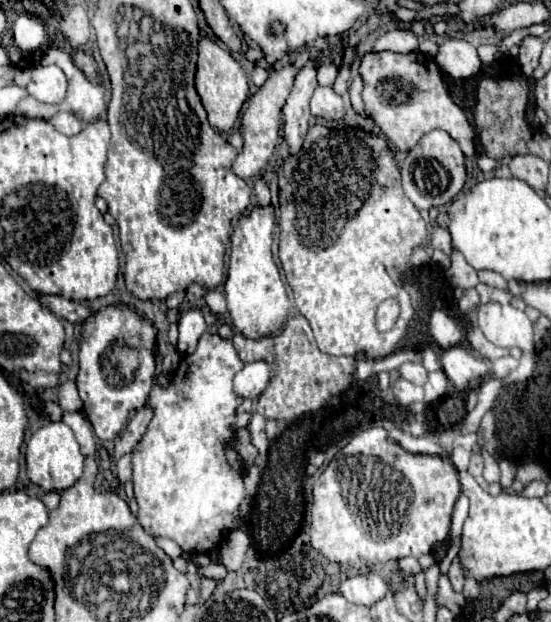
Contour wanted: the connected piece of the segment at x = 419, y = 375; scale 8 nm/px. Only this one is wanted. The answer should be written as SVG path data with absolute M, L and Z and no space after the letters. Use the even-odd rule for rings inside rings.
M404 362L400 368L398 368L398 374L404 378L404 380L410 380L414 384L424 384L426 382L426 368L420 364L420 362Z

